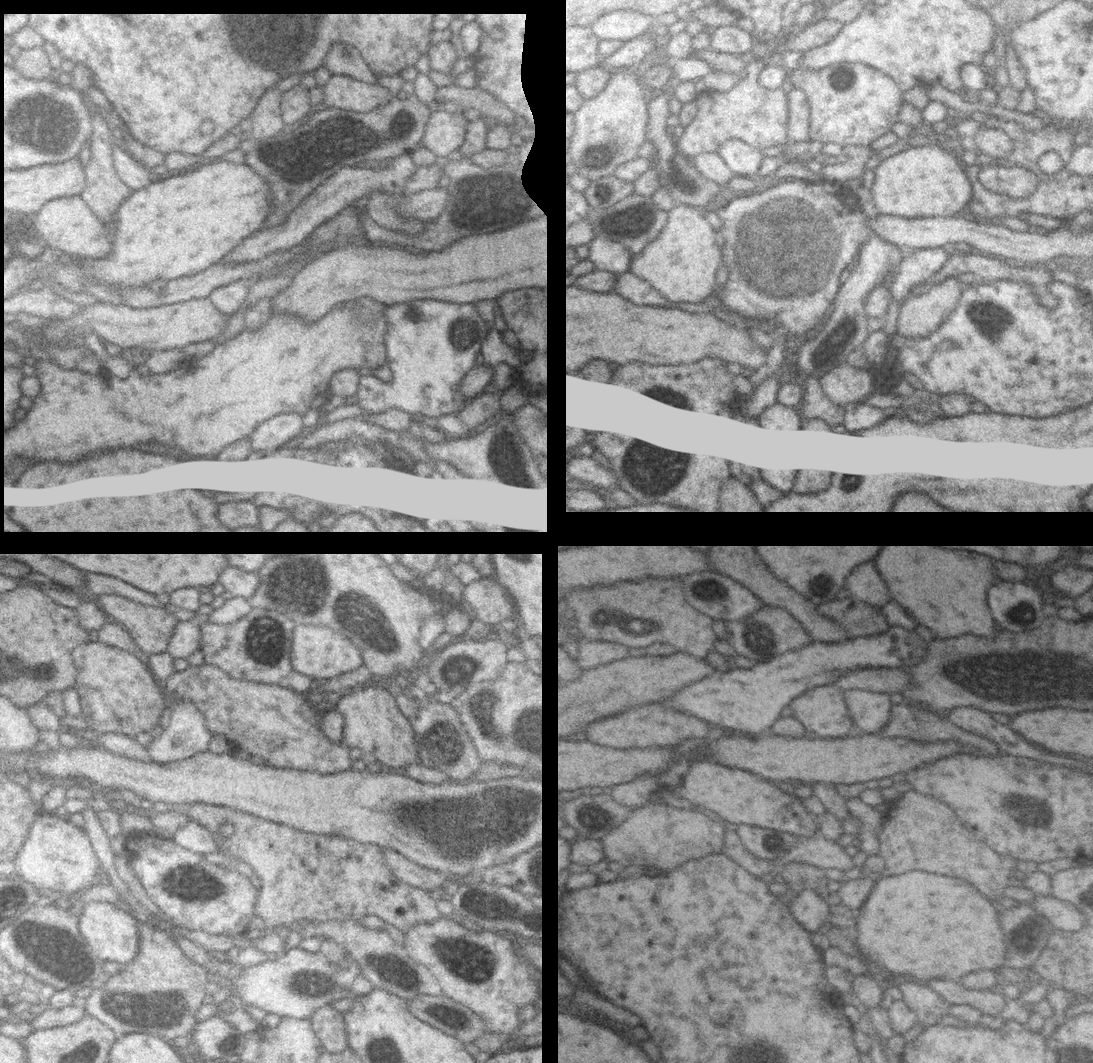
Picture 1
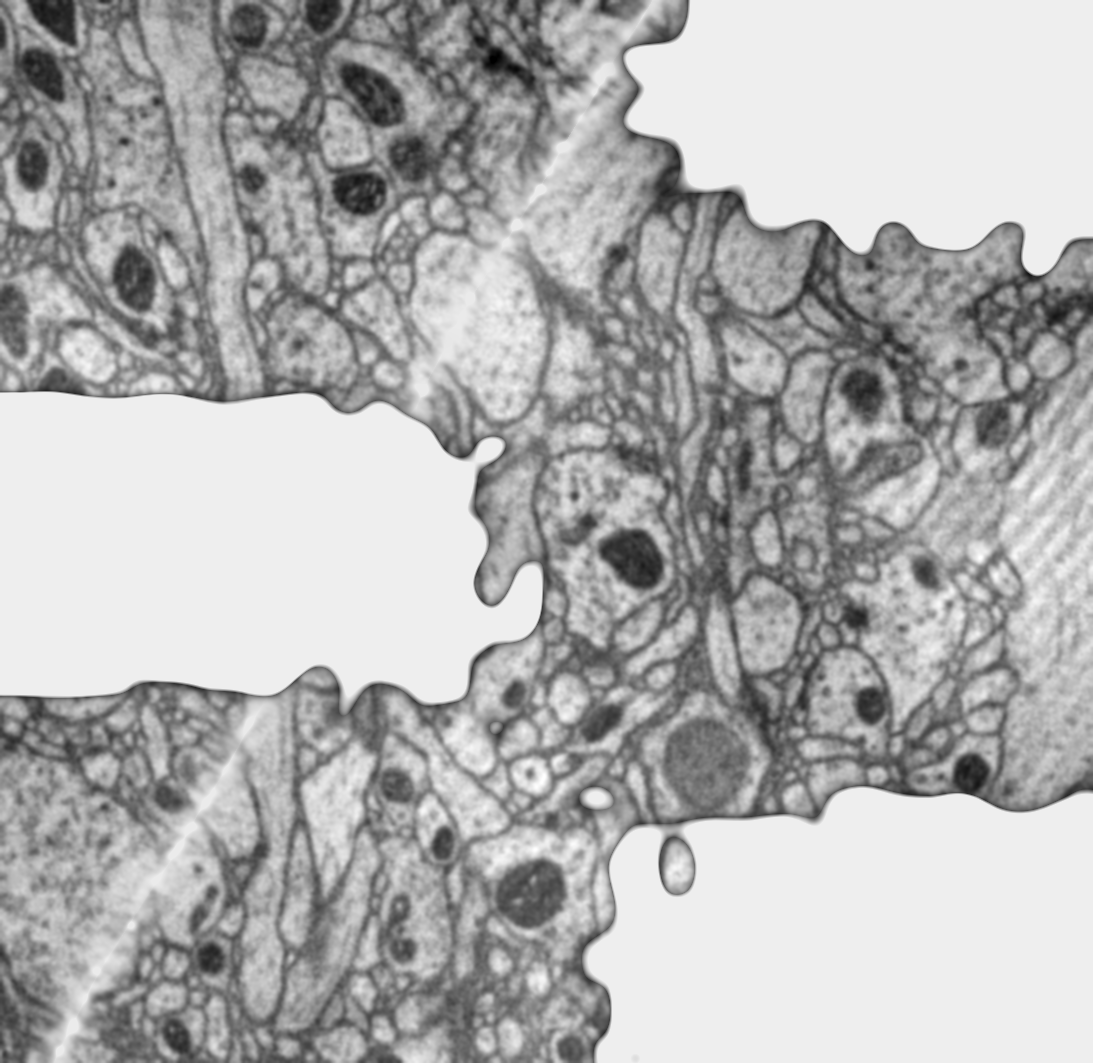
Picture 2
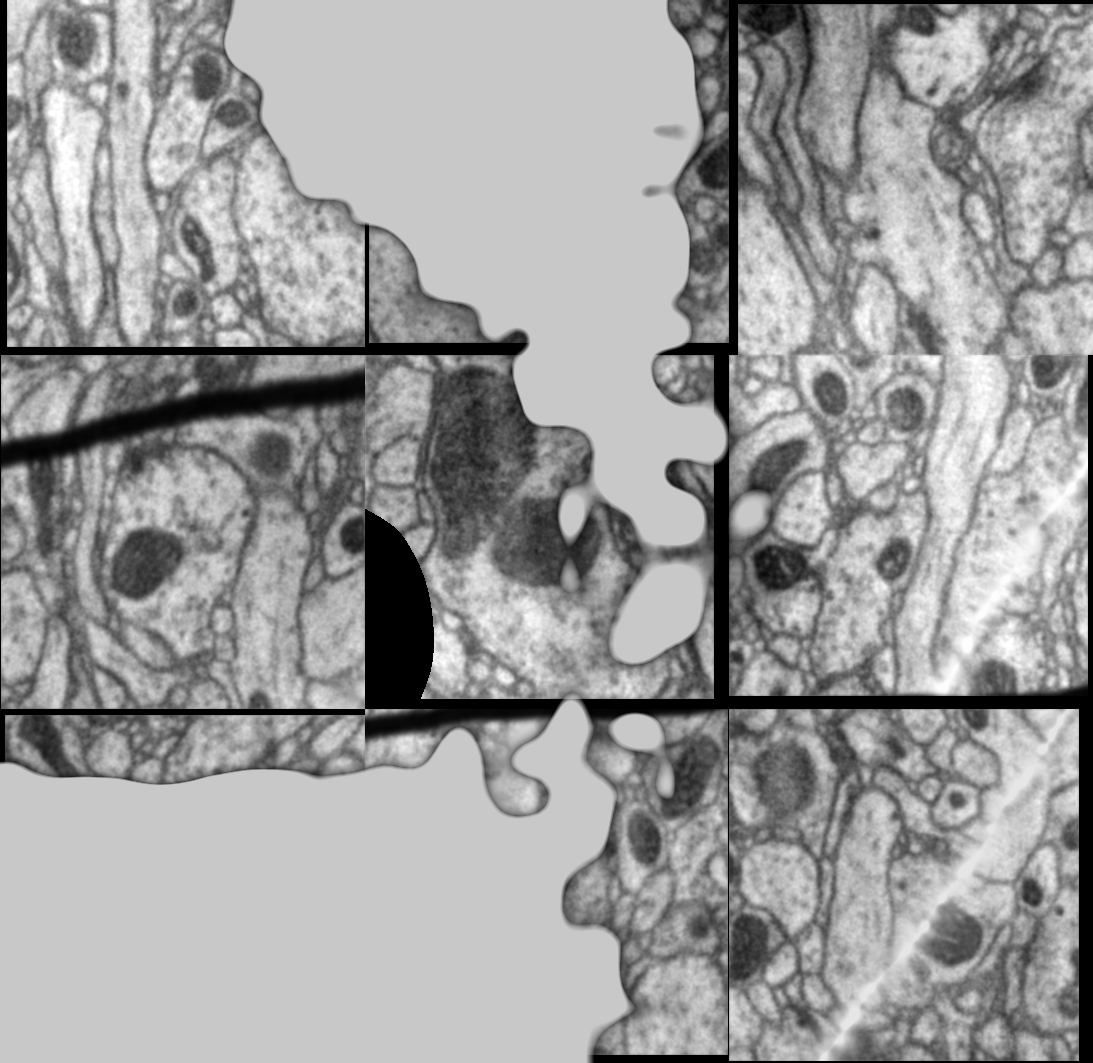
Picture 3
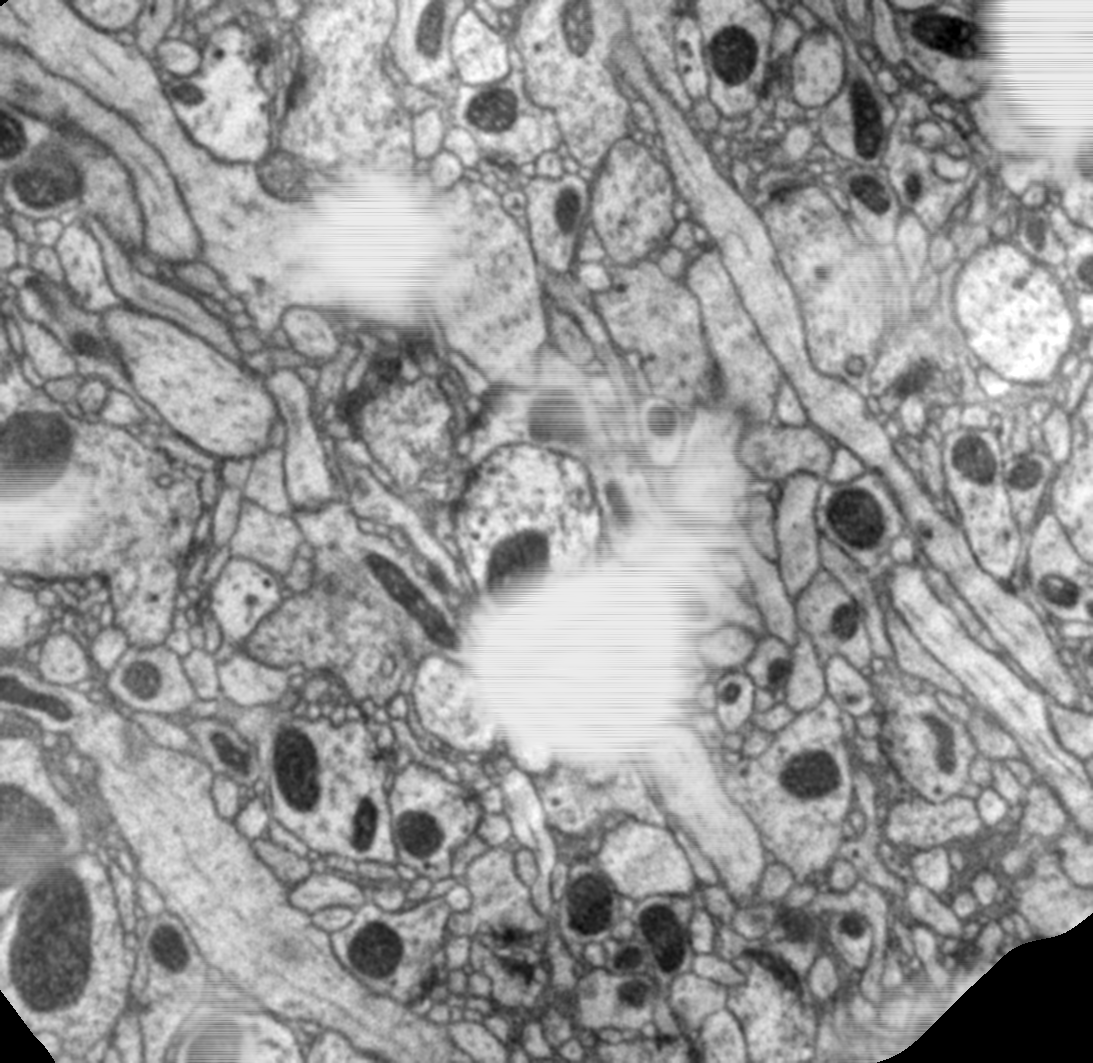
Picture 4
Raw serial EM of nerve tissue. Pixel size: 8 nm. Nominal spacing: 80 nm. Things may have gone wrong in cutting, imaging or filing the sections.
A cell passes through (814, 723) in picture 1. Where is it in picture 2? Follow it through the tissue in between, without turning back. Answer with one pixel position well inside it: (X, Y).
(325, 721)

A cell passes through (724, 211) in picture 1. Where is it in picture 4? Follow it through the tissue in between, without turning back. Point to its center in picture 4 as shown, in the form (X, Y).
(369, 603)

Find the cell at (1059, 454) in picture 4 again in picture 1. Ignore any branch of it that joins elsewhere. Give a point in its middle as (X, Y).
(809, 909)

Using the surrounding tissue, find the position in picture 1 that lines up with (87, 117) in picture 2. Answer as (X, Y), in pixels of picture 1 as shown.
(346, 924)

